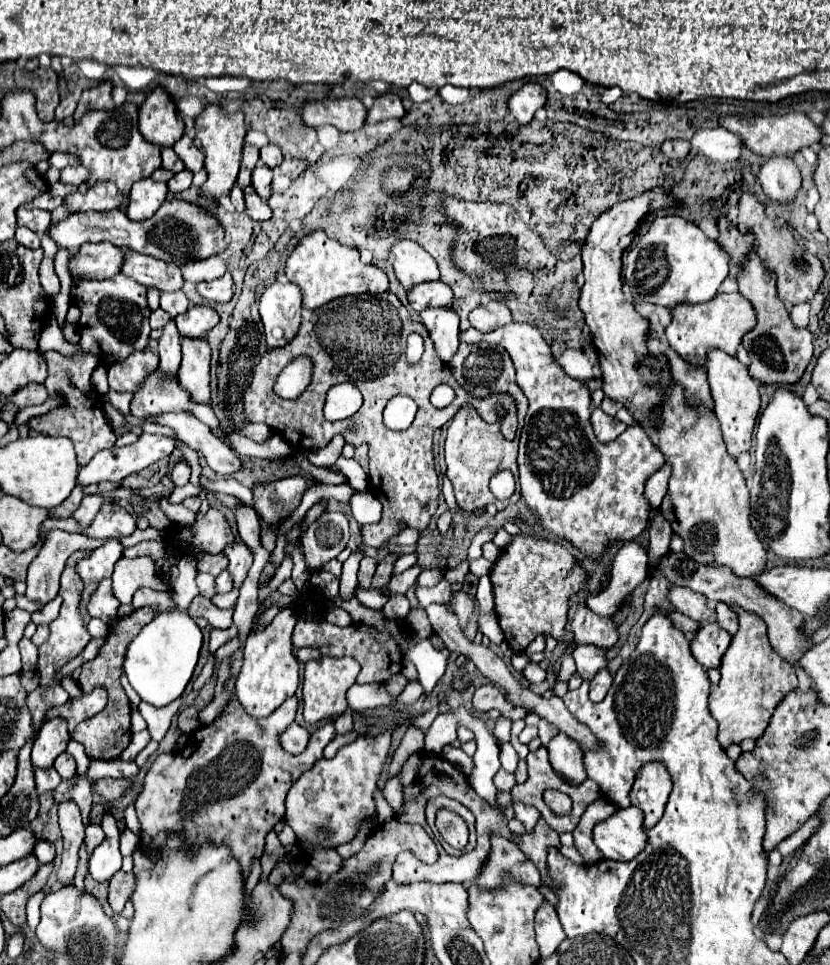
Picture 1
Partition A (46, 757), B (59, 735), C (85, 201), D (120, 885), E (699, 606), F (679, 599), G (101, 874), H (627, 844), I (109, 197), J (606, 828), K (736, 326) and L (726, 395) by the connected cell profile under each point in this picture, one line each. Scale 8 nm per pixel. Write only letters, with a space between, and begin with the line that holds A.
A B
C I
D
E F
G
H J
K
L

